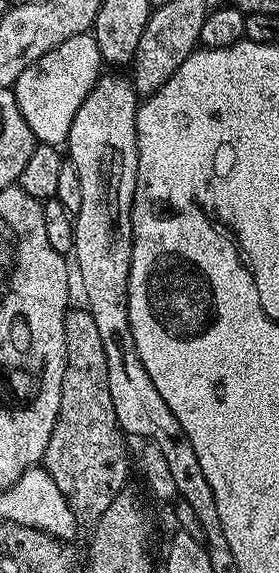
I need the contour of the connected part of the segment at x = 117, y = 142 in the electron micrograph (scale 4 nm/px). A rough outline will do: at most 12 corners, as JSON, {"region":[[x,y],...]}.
{"region":[[100,74],[65,144],[73,267],[119,428],[164,455],[211,537],[217,500],[129,325],[141,99]]}

